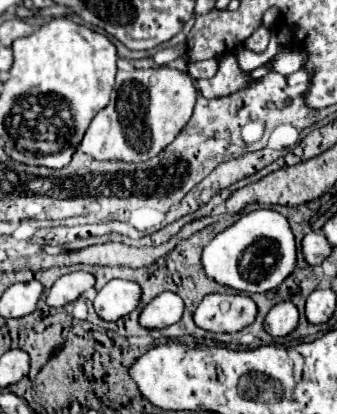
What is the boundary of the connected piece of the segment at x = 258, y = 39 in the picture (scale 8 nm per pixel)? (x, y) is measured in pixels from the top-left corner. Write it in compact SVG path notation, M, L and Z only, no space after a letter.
M258 28L248 40L246 40L246 48L252 52L264 52L270 40L270 30L266 28Z

